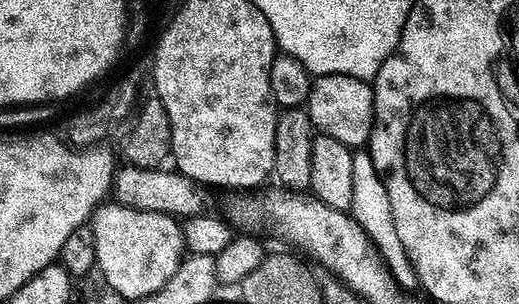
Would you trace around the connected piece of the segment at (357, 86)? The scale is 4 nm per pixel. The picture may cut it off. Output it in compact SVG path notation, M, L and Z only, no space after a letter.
M322 73L313 80L310 87L310 95L306 102L306 108L312 128L317 134L338 139L338 143L349 147L367 146L370 135L372 134L372 124L374 123L374 95L372 87L368 81L358 79L354 75L338 75L337 73Z

